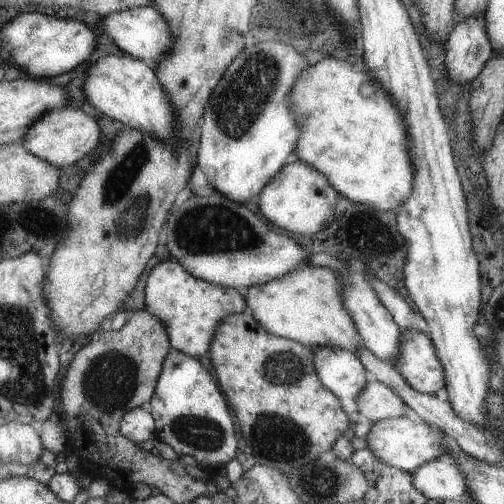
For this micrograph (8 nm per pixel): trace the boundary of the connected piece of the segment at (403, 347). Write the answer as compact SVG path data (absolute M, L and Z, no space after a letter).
M409 329L398 346L394 368L413 390L431 395L444 386L444 369L428 335Z

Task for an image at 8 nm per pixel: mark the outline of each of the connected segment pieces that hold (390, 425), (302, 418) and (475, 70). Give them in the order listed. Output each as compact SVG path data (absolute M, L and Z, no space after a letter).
M393 417L376 420L365 434L366 449L372 452L379 460L396 469L411 472L425 461L432 458L443 458L443 448L447 448L447 442L443 438L445 434L425 421L417 424L405 417Z
M246 307L245 310L241 312L224 316L224 318L216 324L208 351L209 360L211 366L213 366L213 370L215 370L215 376L217 376L217 382L220 384L221 392L224 392L226 397L229 396L229 408L233 409L233 414L237 417L239 432L241 432L241 436L243 440L245 440L246 446L251 449L251 454L255 462L265 464L266 467L272 468L273 471L279 471L284 475L291 474L292 470L296 469L299 465L310 463L317 455L329 452L333 441L338 437L337 434L342 434L343 430L345 430L345 426L347 426L347 414L341 410L338 398L335 398L335 396L331 394L331 391L328 388L325 388L324 384L321 384L320 377L316 375L316 369L313 366L312 361L311 348L299 344L295 340L278 337L273 333L268 333L256 321L249 307Z
M483 15L461 19L445 42L444 69L457 84L472 82L492 54Z

